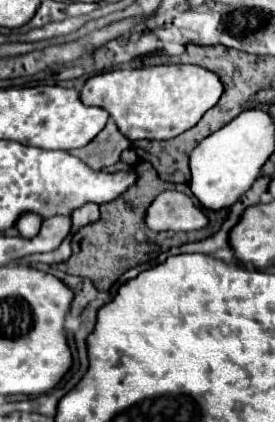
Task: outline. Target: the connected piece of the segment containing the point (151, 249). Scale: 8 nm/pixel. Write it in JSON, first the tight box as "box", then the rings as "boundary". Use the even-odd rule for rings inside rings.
{"box":[69,161,225,291],"boundary":[[[141,161],[135,167],[139,181],[131,187],[131,191],[125,191],[121,197],[117,197],[115,201],[101,205],[101,219],[97,223],[91,223],[83,229],[77,231],[77,235],[71,239],[71,247],[73,247],[73,255],[75,259],[69,259],[69,263],[75,263],[75,275],[81,277],[89,277],[95,287],[99,291],[107,291],[111,289],[111,285],[131,267],[147,263],[151,259],[157,259],[163,251],[167,251],[169,247],[177,247],[183,245],[187,241],[199,241],[203,237],[213,235],[219,225],[225,219],[225,211],[221,213],[213,213],[211,223],[201,229],[201,231],[193,231],[193,233],[153,233],[145,227],[145,207],[163,191],[163,187],[167,187],[169,183],[161,181],[155,173],[155,169],[147,163]],[[107,253],[109,253],[109,281],[107,281]],[[111,271],[115,271],[115,275],[111,275]]]}

